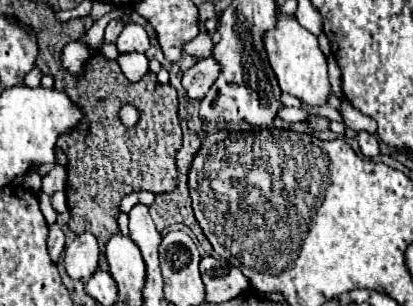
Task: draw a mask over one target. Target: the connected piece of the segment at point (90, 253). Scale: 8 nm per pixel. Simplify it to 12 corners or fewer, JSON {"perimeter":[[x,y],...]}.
{"perimeter":[[89,231],[65,247],[71,279],[87,281],[97,271],[97,239]]}

